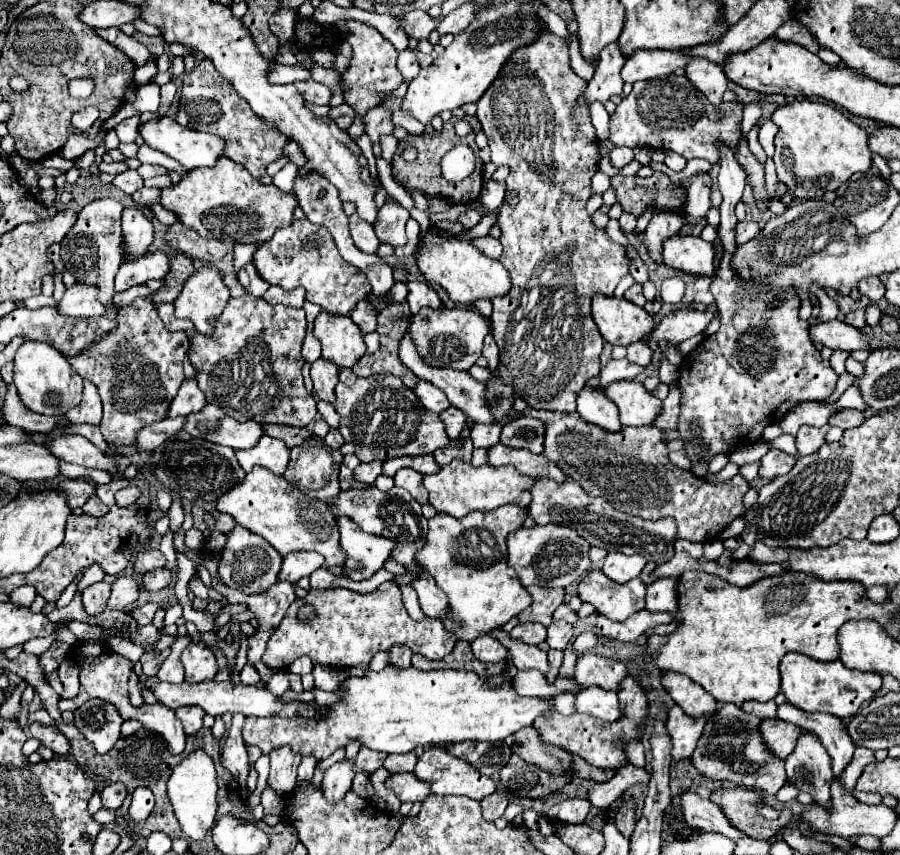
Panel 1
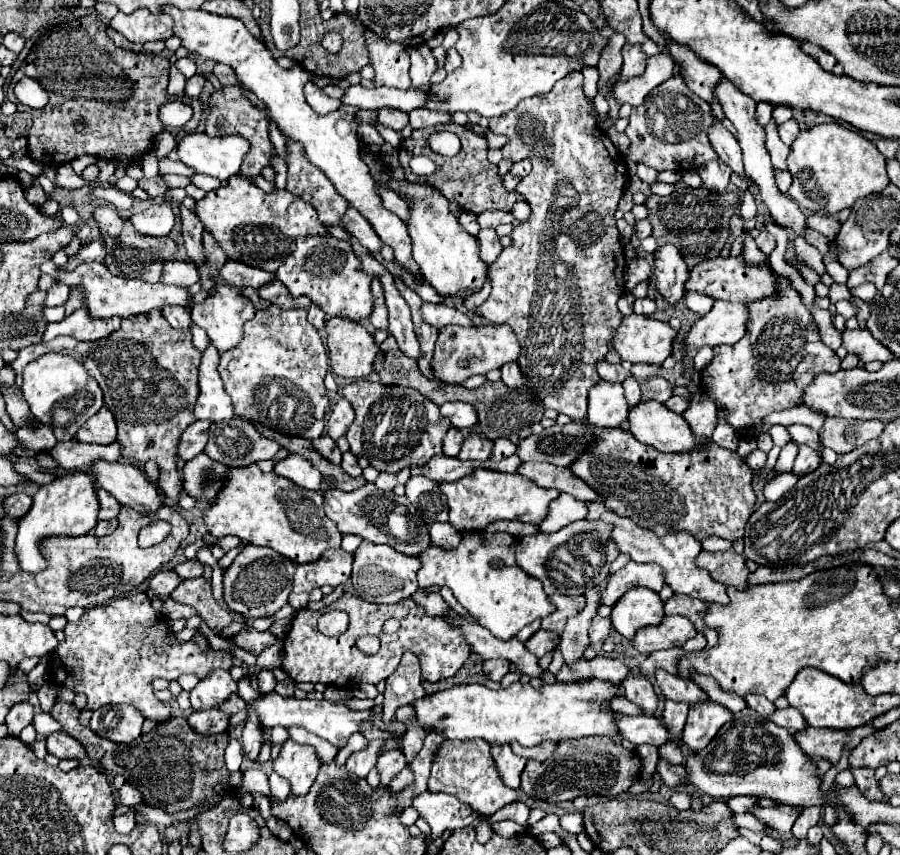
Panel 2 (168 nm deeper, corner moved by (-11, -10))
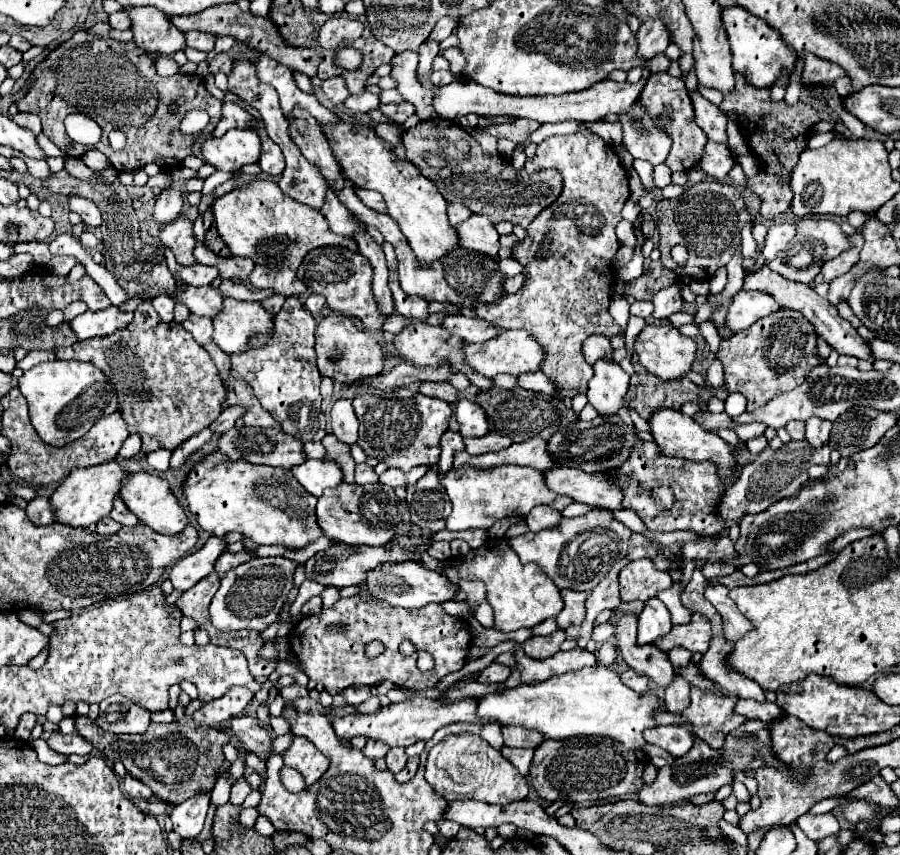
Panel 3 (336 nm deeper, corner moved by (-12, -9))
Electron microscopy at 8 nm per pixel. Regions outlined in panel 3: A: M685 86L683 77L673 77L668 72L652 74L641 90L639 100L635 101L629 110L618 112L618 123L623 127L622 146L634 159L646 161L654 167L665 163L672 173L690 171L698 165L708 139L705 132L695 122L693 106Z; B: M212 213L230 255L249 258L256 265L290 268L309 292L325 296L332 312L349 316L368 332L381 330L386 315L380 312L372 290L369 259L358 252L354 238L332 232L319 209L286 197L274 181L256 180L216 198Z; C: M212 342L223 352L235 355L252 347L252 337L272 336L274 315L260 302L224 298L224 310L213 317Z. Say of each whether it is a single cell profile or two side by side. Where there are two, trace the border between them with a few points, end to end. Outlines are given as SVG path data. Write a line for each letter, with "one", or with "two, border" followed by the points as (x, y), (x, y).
A: two, border (639, 100), (671, 138), (672, 144), (664, 162)
B: two, border (357, 251), (340, 245), (322, 245), (309, 252), (296, 270)
C: one

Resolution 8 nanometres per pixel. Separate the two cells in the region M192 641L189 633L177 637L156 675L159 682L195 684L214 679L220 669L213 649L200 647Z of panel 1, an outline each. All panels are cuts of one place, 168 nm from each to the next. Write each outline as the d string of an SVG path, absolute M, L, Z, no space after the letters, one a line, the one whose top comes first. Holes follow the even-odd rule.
M189 633L177 637L177 641L170 647L170 654L161 664L158 675L159 682L166 682L171 684L181 684L185 682L184 667L181 661L181 654L185 648L192 644L193 638Z
M189 644L181 654L185 682L190 684L213 680L220 670L213 649Z

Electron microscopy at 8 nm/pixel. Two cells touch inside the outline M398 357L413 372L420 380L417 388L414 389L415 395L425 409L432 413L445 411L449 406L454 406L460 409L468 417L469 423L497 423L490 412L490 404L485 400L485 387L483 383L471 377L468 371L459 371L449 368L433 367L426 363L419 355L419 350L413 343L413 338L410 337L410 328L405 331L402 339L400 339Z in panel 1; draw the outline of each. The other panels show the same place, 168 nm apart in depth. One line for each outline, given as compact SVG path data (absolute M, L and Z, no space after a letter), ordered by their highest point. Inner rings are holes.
M410 328L405 331L402 339L400 339L398 357L406 365L410 371L413 372L422 381L427 381L438 387L445 393L445 396L449 399L451 406L456 409L460 409L468 417L469 423L497 423L493 418L492 412L490 412L490 404L485 400L485 387L483 383L471 377L468 371L459 371L449 368L433 367L426 363L425 360L419 355L419 350L413 343L413 338L410 337Z
M419 380L414 392L423 407L432 413L440 414L451 406L445 393L427 381Z

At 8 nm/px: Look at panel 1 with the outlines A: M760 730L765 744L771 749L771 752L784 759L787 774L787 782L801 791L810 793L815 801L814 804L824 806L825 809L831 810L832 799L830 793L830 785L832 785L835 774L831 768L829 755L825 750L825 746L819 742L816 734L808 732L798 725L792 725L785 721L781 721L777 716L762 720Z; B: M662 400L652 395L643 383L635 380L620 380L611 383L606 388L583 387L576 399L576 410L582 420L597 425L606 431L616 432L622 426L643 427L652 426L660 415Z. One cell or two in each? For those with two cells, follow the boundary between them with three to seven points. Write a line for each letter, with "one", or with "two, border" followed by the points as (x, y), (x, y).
A: two, border (808, 732), (805, 732), (796, 741), (793, 750), (785, 759)
B: two, border (604, 388), (605, 394), (618, 408), (619, 421), (622, 425)

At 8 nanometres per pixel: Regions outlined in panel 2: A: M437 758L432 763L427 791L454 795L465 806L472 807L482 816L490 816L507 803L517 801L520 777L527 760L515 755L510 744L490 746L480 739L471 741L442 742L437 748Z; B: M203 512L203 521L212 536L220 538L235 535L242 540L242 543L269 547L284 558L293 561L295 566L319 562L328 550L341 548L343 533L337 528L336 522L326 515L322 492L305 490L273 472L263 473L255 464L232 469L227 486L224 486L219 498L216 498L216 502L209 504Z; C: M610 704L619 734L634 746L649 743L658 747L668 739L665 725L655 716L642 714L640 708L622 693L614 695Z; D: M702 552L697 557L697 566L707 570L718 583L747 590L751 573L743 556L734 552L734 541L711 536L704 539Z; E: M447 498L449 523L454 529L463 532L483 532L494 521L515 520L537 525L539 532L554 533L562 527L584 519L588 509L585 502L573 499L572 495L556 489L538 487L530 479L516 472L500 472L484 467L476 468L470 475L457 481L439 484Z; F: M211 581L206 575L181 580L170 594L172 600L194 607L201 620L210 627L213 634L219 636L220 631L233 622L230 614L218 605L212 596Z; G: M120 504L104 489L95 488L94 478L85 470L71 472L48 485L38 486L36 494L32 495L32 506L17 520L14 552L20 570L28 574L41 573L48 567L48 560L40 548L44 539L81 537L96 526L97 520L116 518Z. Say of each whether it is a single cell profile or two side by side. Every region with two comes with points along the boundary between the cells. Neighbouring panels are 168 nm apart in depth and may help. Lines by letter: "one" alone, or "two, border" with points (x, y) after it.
A: two, border (491, 746), (489, 752), (496, 767), (496, 774), (507, 786), (517, 790)
B: one
C: two, border (613, 710), (615, 709), (625, 714), (641, 714)
D: two, border (702, 550), (718, 551), (733, 550)
E: two, border (560, 492), (549, 503), (547, 513), (537, 525)
F: one
G: two, border (95, 488), (94, 492), (98, 504), (97, 519)

